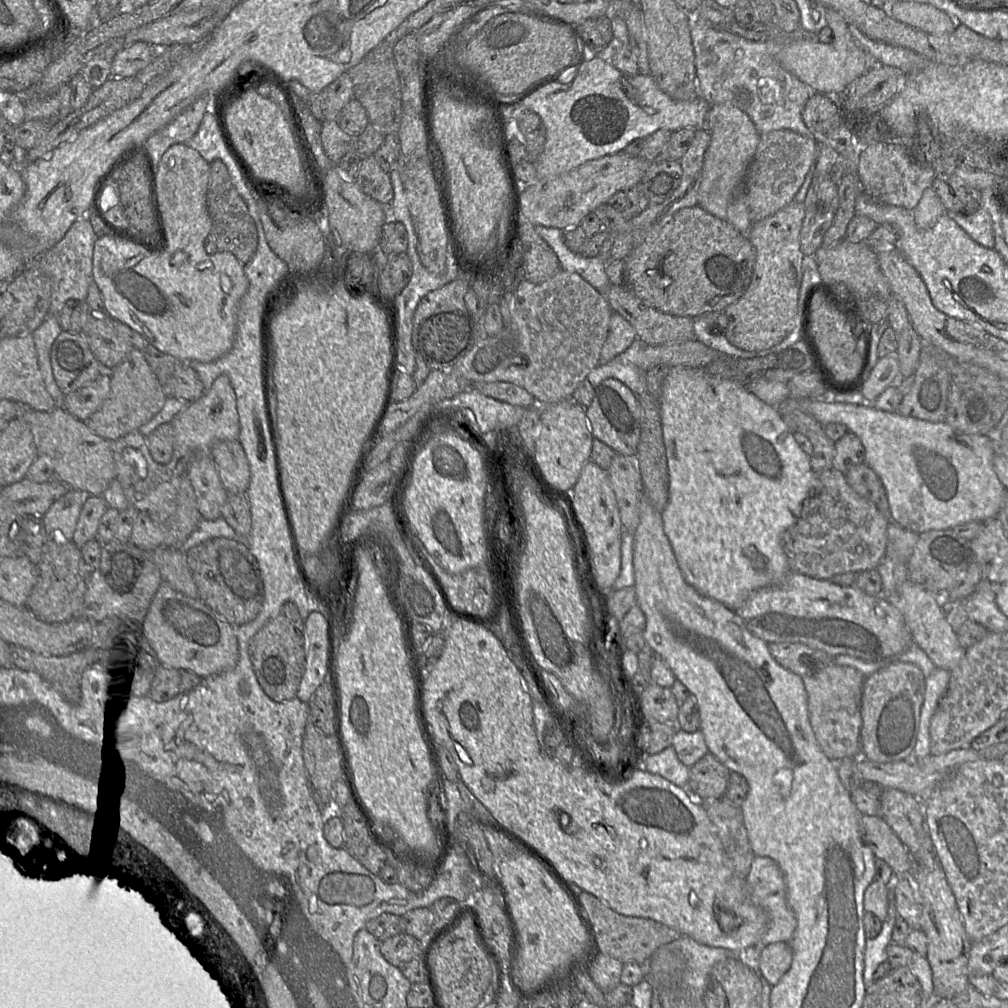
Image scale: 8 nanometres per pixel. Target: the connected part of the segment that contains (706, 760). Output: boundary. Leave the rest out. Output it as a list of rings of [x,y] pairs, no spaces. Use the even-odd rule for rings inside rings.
[[[707,752],[689,769],[688,790],[704,800],[723,798],[731,771]]]

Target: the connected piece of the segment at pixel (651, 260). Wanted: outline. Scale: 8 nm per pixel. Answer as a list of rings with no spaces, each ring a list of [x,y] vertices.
[[[696,205],[680,209],[674,214],[667,216],[648,227],[644,233],[642,233],[641,242],[623,260],[627,266],[626,287],[629,288],[638,298],[663,313],[693,318],[706,312],[723,312],[727,306],[736,302],[745,293],[752,279],[756,261],[756,250],[751,241],[748,239],[747,233],[739,232],[727,221],[715,217],[702,209],[699,205]]]

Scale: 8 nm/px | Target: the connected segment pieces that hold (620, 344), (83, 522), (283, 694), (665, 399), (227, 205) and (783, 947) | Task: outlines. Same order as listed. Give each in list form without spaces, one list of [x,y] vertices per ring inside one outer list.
[[[612,311],[608,336],[601,350],[599,364],[606,364],[623,353],[636,338],[637,334],[632,325],[619,313]]]
[[[89,495],[81,509],[72,538],[78,548],[87,541],[96,539],[99,522],[108,507],[103,496]]]
[[[293,602],[284,603],[279,613],[251,638],[249,655],[259,684],[272,700],[288,702],[296,697],[305,671],[305,621]]]
[[[670,367],[661,386],[659,408],[669,476],[668,503],[661,512],[664,532],[669,539],[685,581],[701,595],[736,610],[742,606],[753,591],[779,584],[791,572],[781,545],[781,537],[784,531],[797,521],[804,500],[814,490],[819,489],[817,474],[810,466],[810,457],[799,447],[790,428],[781,419],[778,411],[748,392],[745,385],[712,376],[703,368]]]
[[[215,160],[210,164],[210,178],[207,191],[207,209],[212,221],[212,235],[219,251],[232,253],[245,265],[254,256],[258,245],[258,233],[248,207],[232,184],[225,164]]]
[[[776,942],[766,946],[759,959],[764,979],[775,986],[789,970],[792,963],[792,948],[789,943]]]

